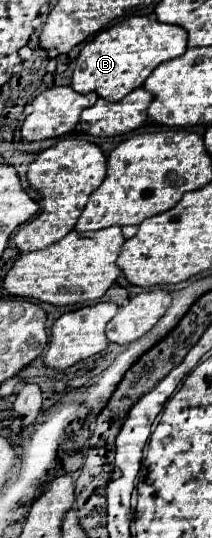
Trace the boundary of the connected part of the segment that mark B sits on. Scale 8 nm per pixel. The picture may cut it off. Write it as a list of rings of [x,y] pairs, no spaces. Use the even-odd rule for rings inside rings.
[[[130,16],[122,22],[104,28],[90,42],[84,44],[76,58],[72,76],[72,88],[76,92],[98,92],[98,96],[118,102],[134,88],[142,86],[150,72],[180,54],[186,52],[188,34],[178,24],[162,24],[148,16]]]

